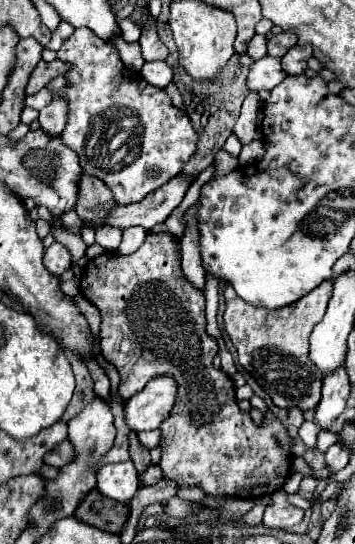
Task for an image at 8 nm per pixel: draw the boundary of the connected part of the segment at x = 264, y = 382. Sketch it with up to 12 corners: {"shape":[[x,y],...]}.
{"shape":[[333,282],[267,314],[223,288],[239,364],[279,408],[315,408],[309,334]]}

